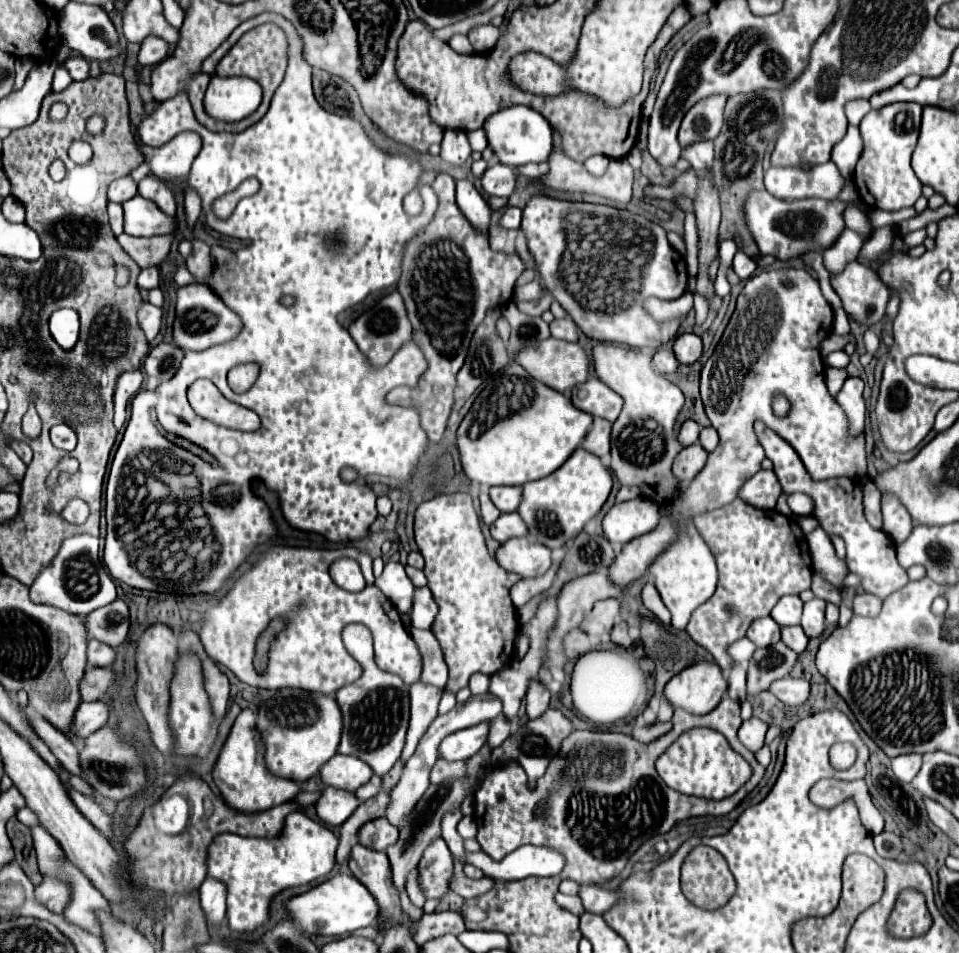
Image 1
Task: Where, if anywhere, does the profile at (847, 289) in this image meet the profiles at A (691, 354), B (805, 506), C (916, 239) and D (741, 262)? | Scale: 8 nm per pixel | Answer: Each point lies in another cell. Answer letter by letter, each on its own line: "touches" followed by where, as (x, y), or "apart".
A: apart
B: apart
C: apart
D: apart

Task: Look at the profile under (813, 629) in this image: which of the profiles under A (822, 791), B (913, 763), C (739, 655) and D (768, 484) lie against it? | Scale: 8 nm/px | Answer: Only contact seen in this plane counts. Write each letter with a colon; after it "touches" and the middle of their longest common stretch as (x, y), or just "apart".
A: apart
B: apart
C: apart
D: apart

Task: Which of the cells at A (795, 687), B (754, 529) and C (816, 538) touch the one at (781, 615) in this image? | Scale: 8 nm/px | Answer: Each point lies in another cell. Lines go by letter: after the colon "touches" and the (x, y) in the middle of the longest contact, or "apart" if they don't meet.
A: apart
B: touches (779, 599)
C: apart

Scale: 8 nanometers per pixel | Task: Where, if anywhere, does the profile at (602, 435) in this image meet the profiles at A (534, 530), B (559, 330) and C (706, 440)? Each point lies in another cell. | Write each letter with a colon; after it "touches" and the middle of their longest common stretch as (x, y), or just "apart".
A: touches (589, 451)
B: apart
C: apart

